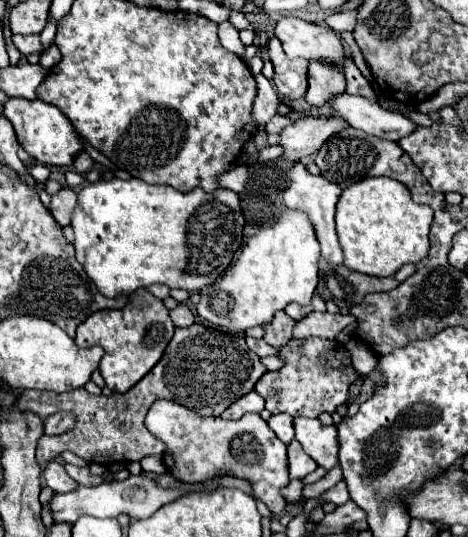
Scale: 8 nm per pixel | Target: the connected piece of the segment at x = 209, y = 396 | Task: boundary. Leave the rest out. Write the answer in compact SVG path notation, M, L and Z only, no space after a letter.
M191 325L187 329L175 329L175 335L171 339L171 343L167 345L161 361L127 393L113 393L111 397L105 395L89 395L83 387L81 389L73 389L69 393L53 393L53 391L23 391L17 407L19 409L29 409L33 413L37 413L41 419L47 419L51 413L57 411L73 411L77 415L77 425L73 431L63 433L61 437L41 437L39 445L37 445L37 463L41 467L45 467L45 463L57 459L63 451L73 451L75 455L79 455L81 459L85 459L87 463L101 463L103 467L109 467L111 463L127 463L127 461L141 461L147 455L163 455L165 444L153 436L145 427L145 415L149 411L149 407L153 405L153 401L157 399L171 399L187 409L193 411L201 411L201 415L215 415L219 417L231 403L235 403L239 397L247 395L249 391L253 391L255 383L259 381L259 377L265 373L267 369L261 365L259 357L247 347L245 337L243 335L229 335L229 333L221 333L217 329L205 327L205 325Z

